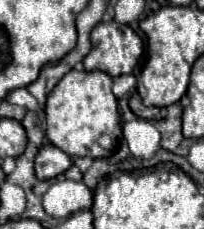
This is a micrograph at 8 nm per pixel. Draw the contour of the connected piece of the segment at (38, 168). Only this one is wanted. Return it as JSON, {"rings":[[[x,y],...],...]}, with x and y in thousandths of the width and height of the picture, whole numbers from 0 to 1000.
{"rings":[[[250,624],[211,633],[172,686],[172,755],[191,782],[221,782],[221,790],[319,755],[348,721],[358,721],[348,686]]]}

